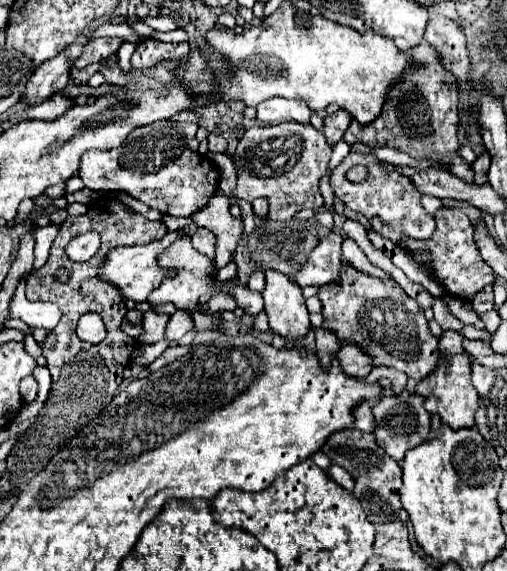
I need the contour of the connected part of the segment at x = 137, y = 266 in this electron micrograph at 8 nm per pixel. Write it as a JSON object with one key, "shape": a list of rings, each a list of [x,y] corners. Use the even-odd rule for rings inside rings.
{"shape":[[[168,232],[162,240],[156,240],[150,244],[112,248],[112,252],[106,254],[104,264],[98,270],[98,280],[116,286],[124,298],[130,298],[134,302],[144,302],[146,296],[154,288],[160,286],[160,280],[164,280],[164,276],[168,276],[168,272],[164,272],[164,268],[156,268],[156,256],[160,252],[164,252],[164,248],[168,248],[168,244],[172,244],[172,240],[176,240],[176,236],[180,236],[180,232]]]}

